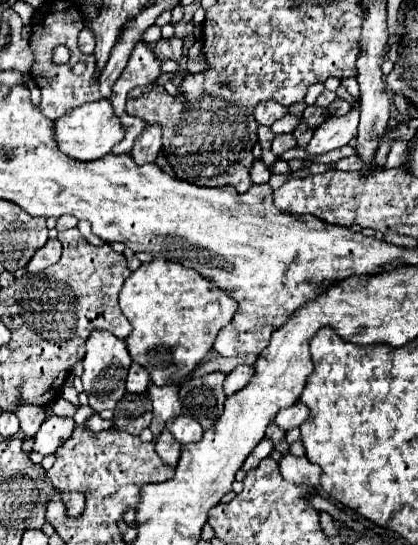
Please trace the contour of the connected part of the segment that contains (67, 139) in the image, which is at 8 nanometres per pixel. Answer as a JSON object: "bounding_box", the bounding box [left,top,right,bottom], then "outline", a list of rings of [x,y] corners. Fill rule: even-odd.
{"bounding_box":[56,99,124,161],"outline":[[[100,99],[100,101],[92,101],[88,105],[82,105],[70,113],[66,113],[66,117],[60,117],[56,121],[56,141],[62,149],[62,153],[66,153],[68,157],[72,157],[76,161],[100,159],[100,157],[108,155],[112,151],[112,147],[116,143],[120,143],[122,139],[124,139],[124,125],[116,117],[110,99]]]}

